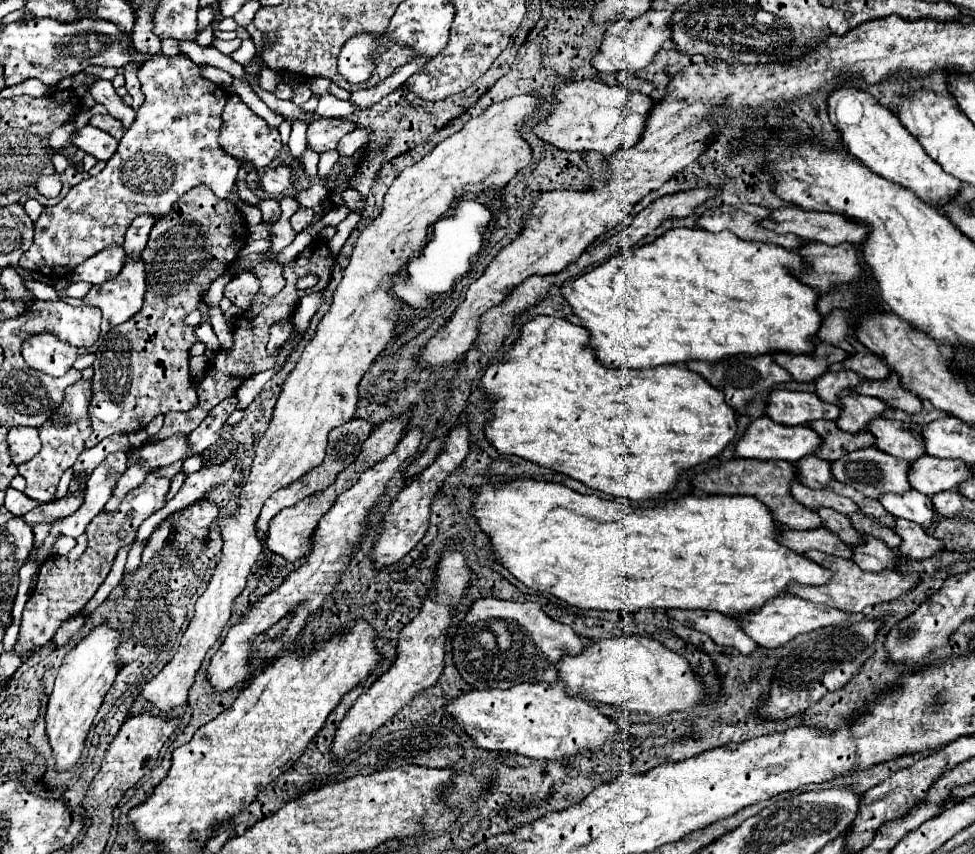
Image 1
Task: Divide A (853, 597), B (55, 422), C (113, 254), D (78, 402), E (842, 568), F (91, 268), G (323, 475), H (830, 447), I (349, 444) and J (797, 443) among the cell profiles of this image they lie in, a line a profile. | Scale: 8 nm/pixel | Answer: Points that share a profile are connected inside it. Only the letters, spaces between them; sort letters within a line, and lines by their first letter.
A E
B D
C F
G I
H
J

